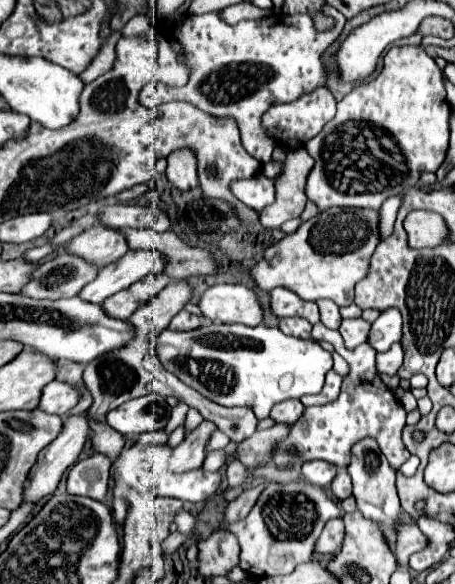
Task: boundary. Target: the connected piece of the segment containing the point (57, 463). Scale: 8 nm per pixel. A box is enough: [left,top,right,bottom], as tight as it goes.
[23,417,89,503]

